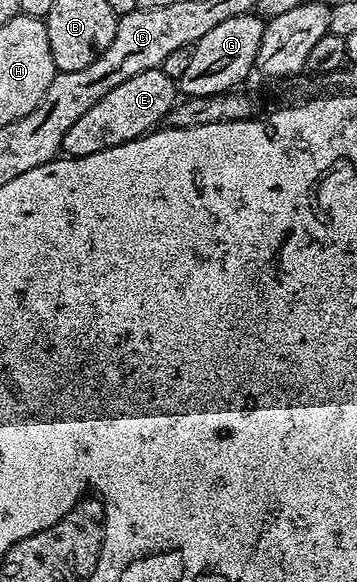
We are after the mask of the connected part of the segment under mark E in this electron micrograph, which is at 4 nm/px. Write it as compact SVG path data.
M161 67L146 69L146 73L134 73L134 77L110 89L106 97L90 105L90 109L86 109L86 113L82 113L82 117L70 125L66 137L62 137L60 150L65 156L77 159L90 153L102 153L102 149L114 149L114 145L122 145L126 141L141 139L167 120L177 102L177 80L166 77Z

